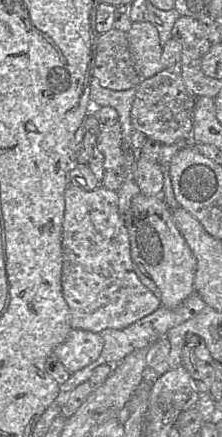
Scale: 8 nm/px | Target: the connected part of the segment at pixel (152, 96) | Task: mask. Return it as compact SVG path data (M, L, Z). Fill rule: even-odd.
M164 69L154 76L142 79L137 86L131 108L133 130L162 145L192 141L193 111L196 97L186 88L181 75Z

